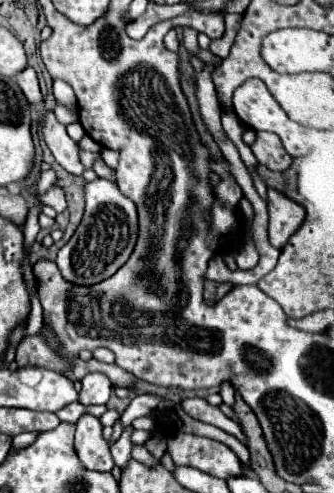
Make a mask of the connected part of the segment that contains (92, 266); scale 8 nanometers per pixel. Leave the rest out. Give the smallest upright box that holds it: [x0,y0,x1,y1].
[64,179,138,285]

